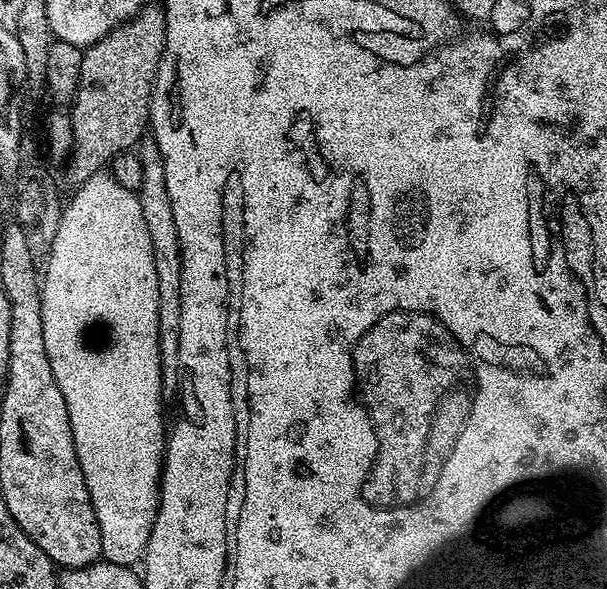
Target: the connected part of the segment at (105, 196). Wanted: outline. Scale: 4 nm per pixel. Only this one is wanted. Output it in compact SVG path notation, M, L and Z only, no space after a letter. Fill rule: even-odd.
M101 170L89 178L84 184L79 185L75 189L76 197L69 203L65 203L63 208L68 217L66 223L61 224L60 231L50 236L52 242L52 253L48 256L48 269L43 269L42 272L42 291L40 301L42 302L42 338L46 338L46 358L50 358L50 370L54 370L54 382L58 382L58 390L62 390L62 398L66 398L66 410L70 414L70 430L74 434L74 450L78 454L78 462L82 466L82 478L86 478L86 490L90 490L90 498L94 506L94 514L98 518L98 530L102 538L101 557L109 564L117 564L123 568L132 568L139 565L144 558L144 551L150 542L150 530L154 526L154 518L156 517L156 507L160 505L160 473L164 466L164 453L166 451L166 424L164 428L164 403L166 397L164 387L162 386L162 366L160 365L160 351L158 350L158 274L154 274L154 254L150 246L150 234L146 230L146 222L142 219L142 206L140 205L139 195L135 191L132 192L124 184L119 184L112 176L107 176L107 171Z

